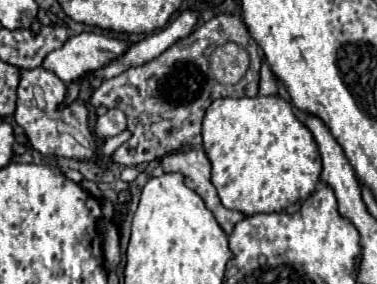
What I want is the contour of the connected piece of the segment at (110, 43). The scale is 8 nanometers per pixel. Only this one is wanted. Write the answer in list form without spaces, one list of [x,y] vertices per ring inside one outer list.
[[[81,32],[63,44],[63,48],[51,52],[43,62],[43,68],[53,70],[61,80],[71,82],[87,72],[95,72],[119,56],[123,56],[133,42],[107,38],[97,32]]]

